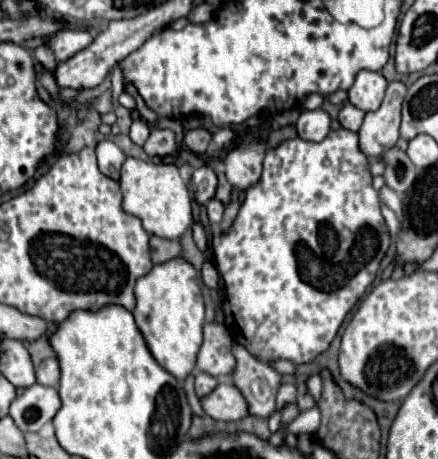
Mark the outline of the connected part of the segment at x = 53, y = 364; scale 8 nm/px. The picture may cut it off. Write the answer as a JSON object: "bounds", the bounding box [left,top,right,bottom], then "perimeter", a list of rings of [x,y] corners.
{"bounds":[37,358,59,386],"perimeter":[[[47,358],[37,368],[37,382],[43,386],[57,386],[59,384],[59,362],[57,358]]]}

